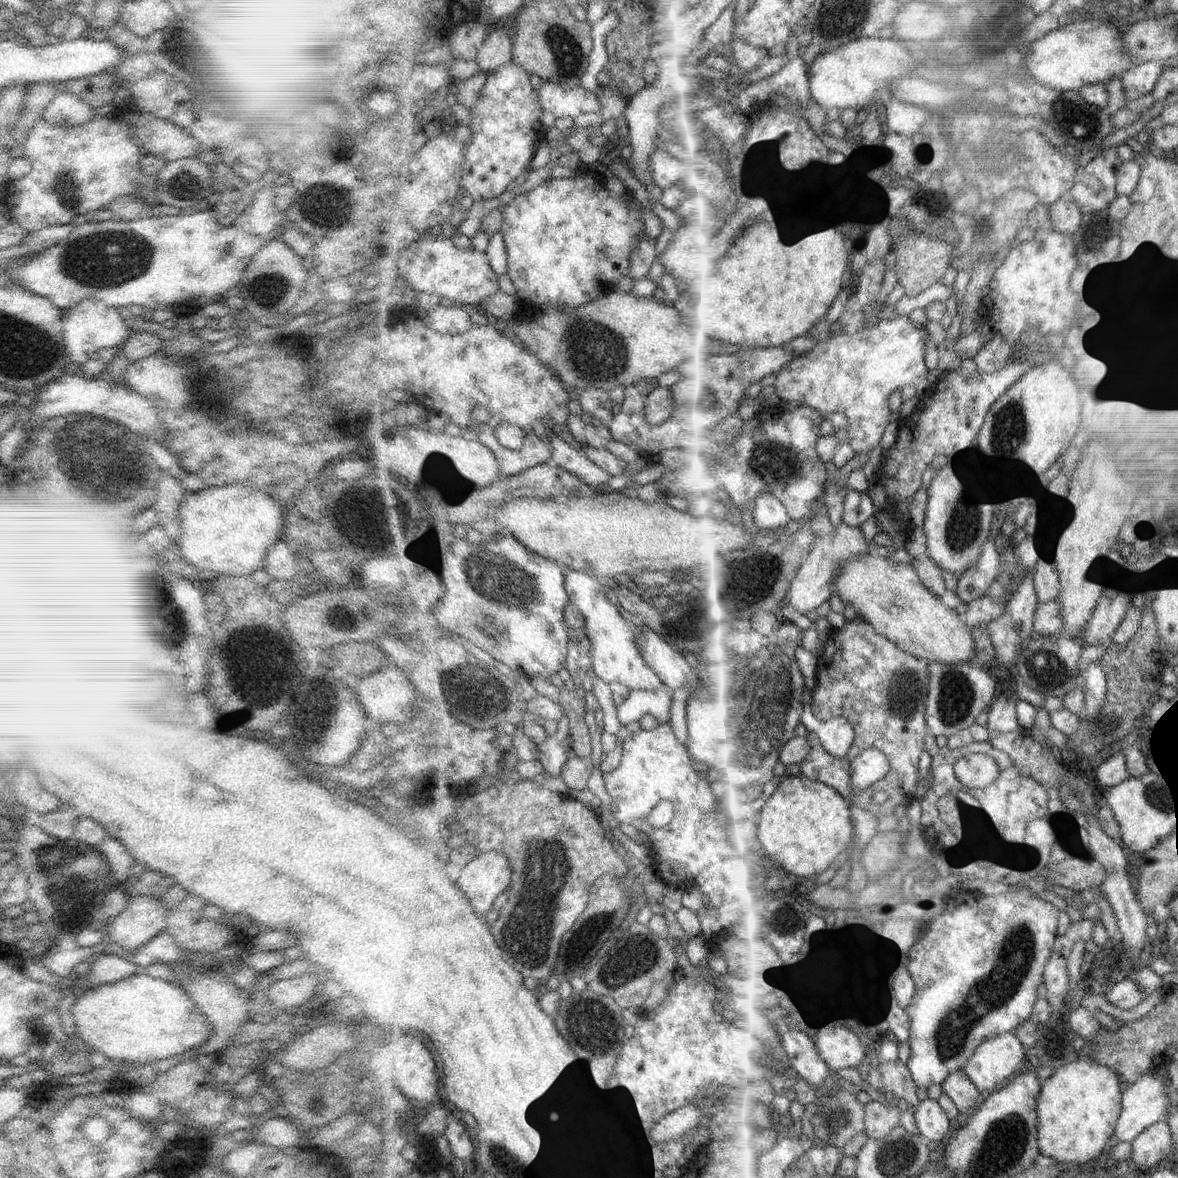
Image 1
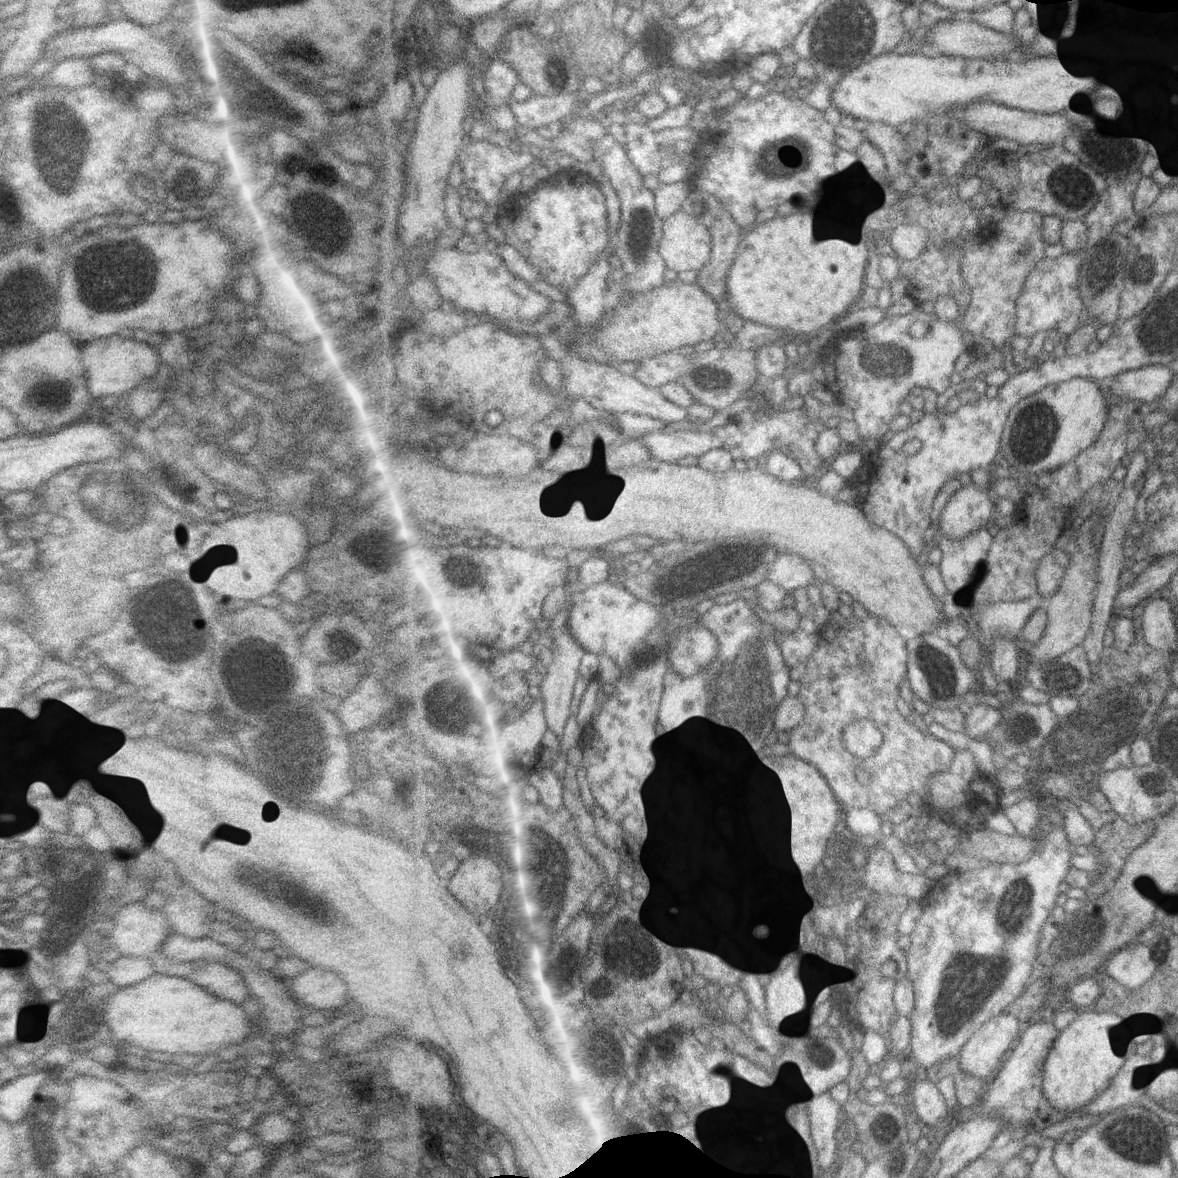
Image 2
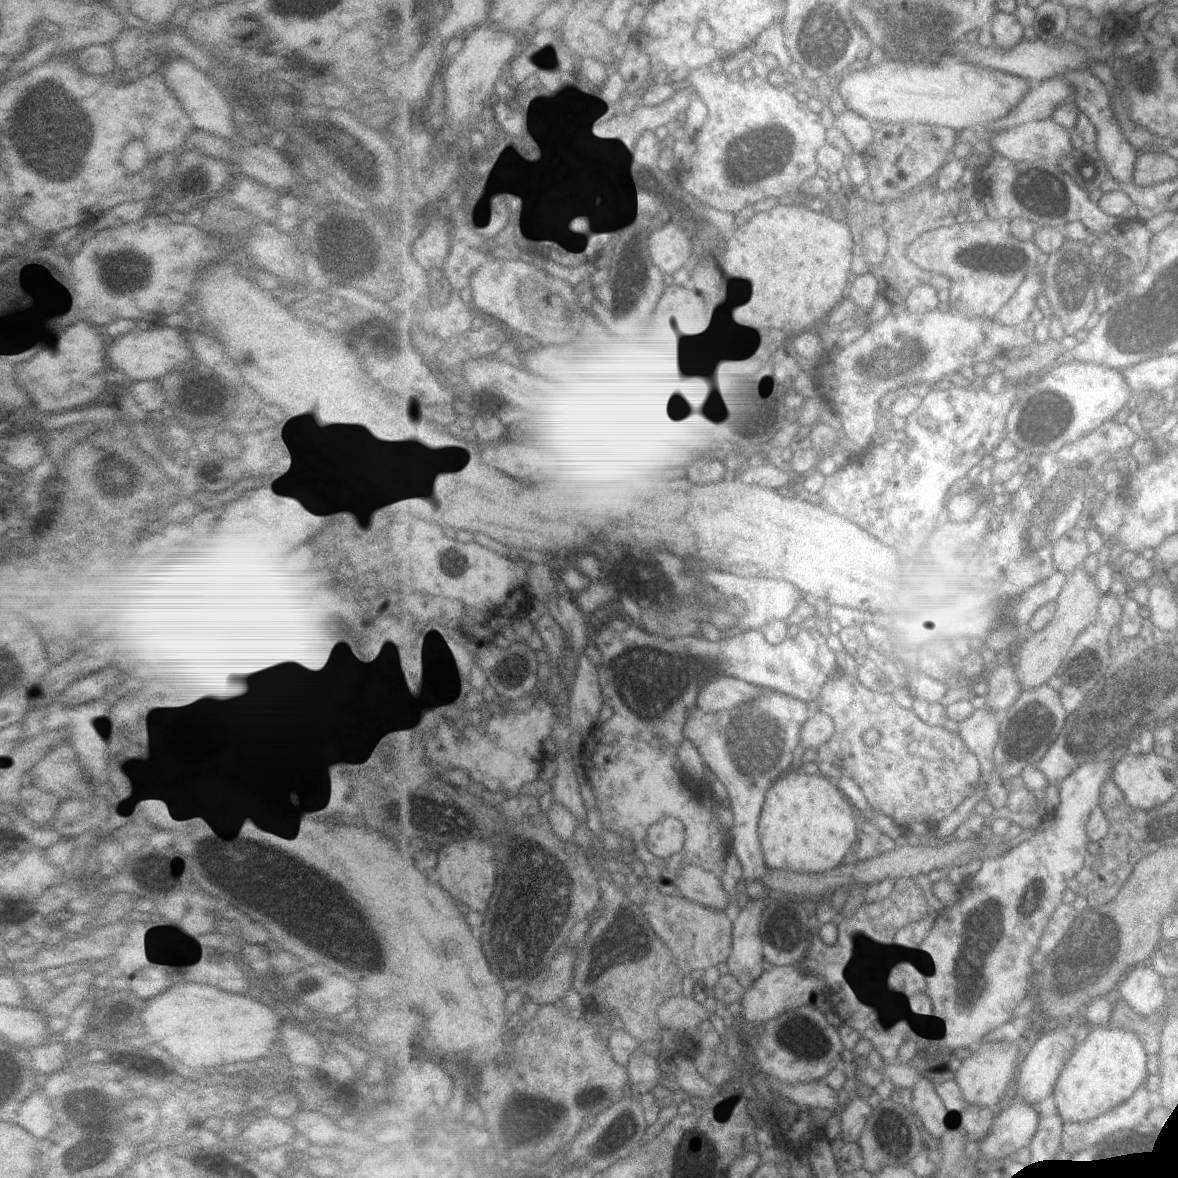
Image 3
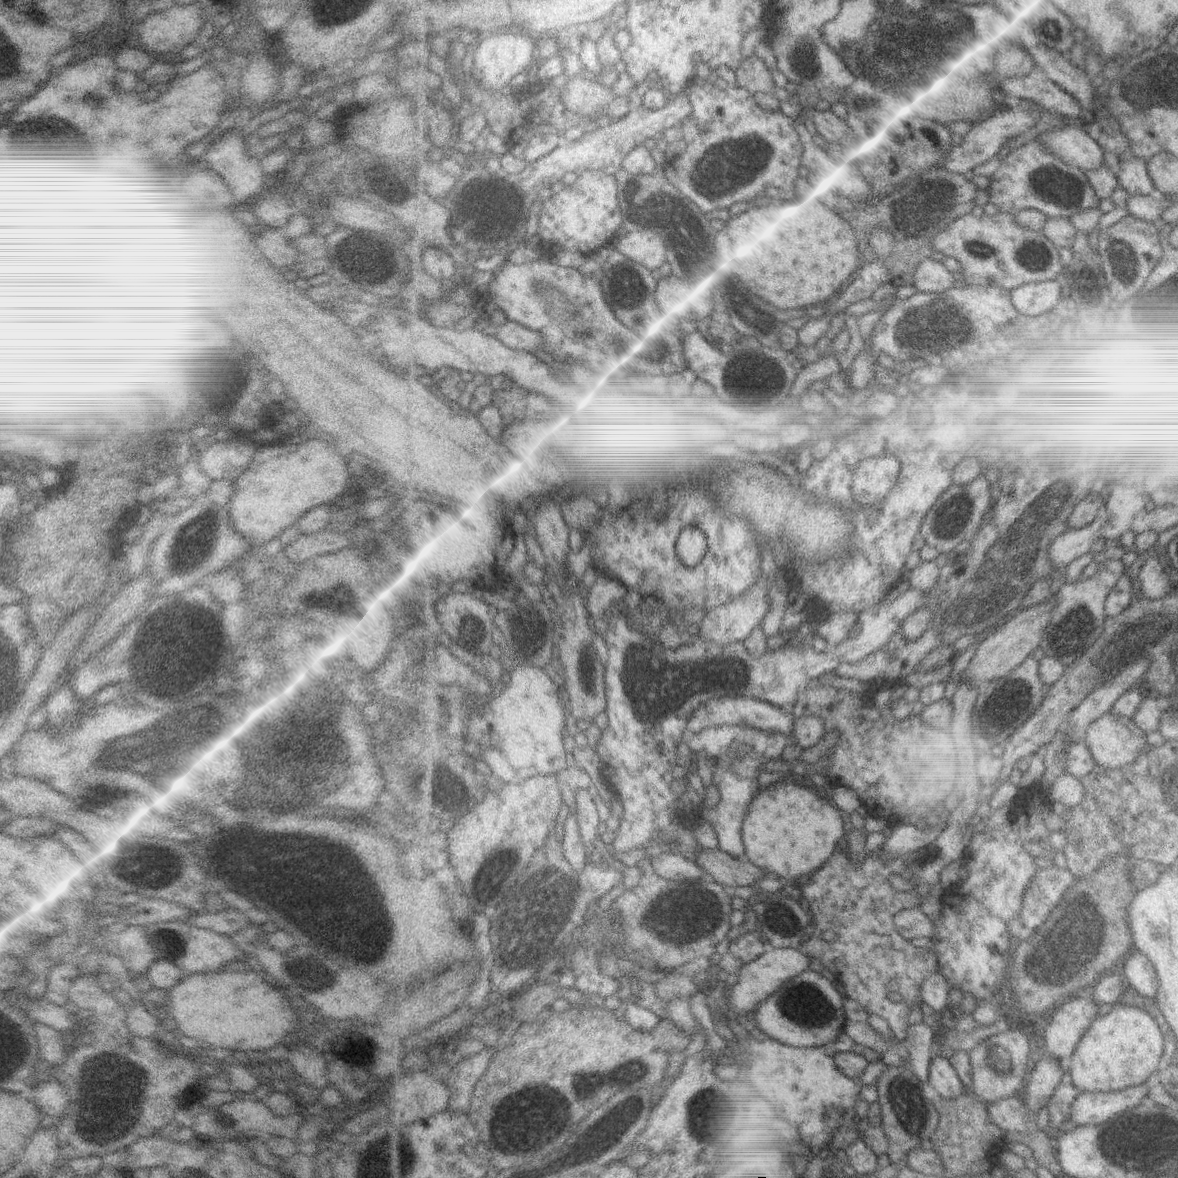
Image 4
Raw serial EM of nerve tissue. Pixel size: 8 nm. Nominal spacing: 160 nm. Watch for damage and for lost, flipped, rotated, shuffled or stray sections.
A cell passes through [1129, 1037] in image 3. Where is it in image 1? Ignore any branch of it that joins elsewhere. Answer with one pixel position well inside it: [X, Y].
[1079, 1109]

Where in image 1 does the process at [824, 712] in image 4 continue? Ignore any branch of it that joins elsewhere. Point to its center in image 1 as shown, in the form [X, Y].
[879, 687]

